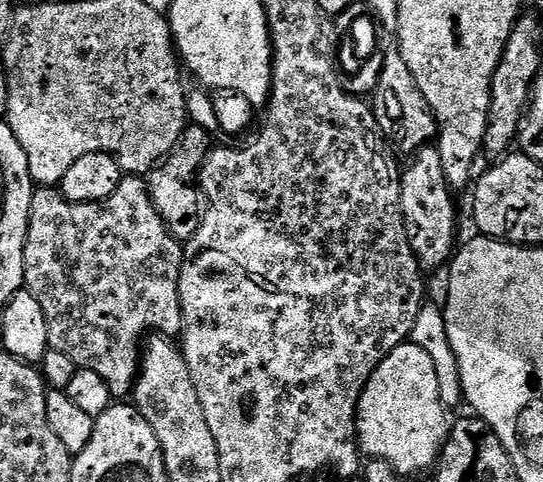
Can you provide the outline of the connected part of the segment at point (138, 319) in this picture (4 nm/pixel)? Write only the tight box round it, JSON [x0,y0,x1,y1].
[24,176,184,400]

